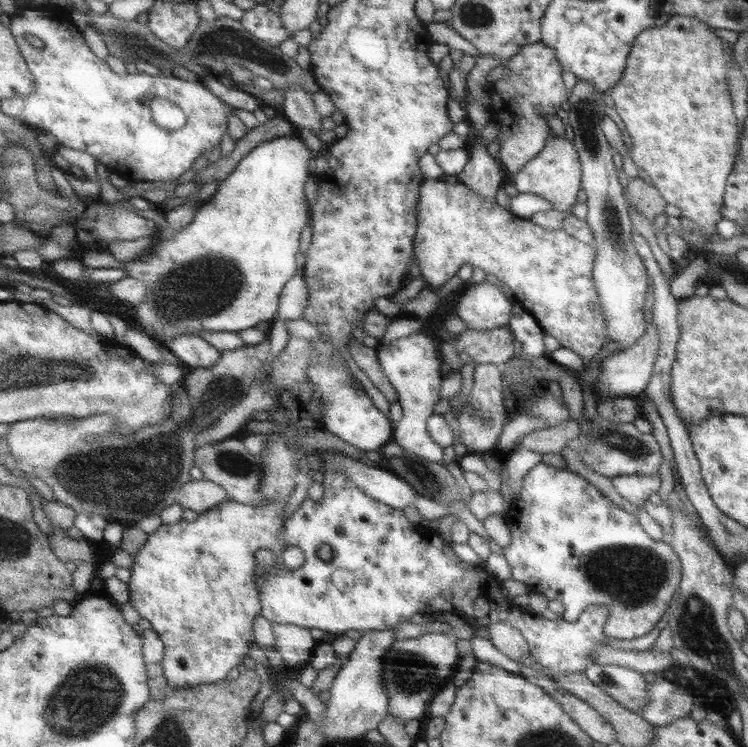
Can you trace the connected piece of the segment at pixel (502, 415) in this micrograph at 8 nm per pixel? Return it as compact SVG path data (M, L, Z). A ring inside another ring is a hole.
M477 364L474 378L469 403L462 408L456 420L460 431L458 441L466 446L467 453L479 455L482 452L495 452L497 441L511 412L504 406L504 394L502 394L504 378L497 364Z

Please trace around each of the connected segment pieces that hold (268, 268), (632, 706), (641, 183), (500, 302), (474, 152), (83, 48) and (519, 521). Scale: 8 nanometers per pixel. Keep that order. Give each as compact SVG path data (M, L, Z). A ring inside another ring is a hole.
M300 134L263 142L243 157L238 168L221 182L218 192L197 212L194 222L175 232L171 240L160 243L147 260L122 262L104 249L100 268L123 268L128 276L148 283L148 298L135 306L137 317L149 330L148 334L170 347L180 335L200 334L207 330L246 330L260 322L273 323L278 318L287 284L303 271L303 265L298 262L302 237L313 218L306 184L315 175L312 162L319 155Z
M592 663L584 671L586 677L599 685L624 708L639 715L645 702L649 702L649 683L636 670L614 664Z
M639 176L632 177L626 187L626 195L629 198L629 204L654 224L654 218L664 212L668 203L652 185Z
M485 280L468 286L454 314L468 324L467 330L487 331L509 324L513 303L500 286Z
M479 138L468 149L471 161L458 174L459 182L465 184L481 198L496 200L496 193L505 185L506 171L501 162L486 151L484 138Z
M50 6L37 10L26 9L16 11L16 15L8 21L38 84L38 90L26 98L20 96L3 99L3 111L8 116L32 124L44 132L51 132L59 144L90 152L96 156L96 160L107 164L114 173L125 177L129 182L177 181L196 164L200 156L208 156L210 152L214 152L214 148L222 146L230 130L230 116L236 114L238 108L220 100L200 81L189 82L166 72L160 76L152 76L146 72L120 76L108 62L95 54L87 35L72 23L67 10ZM30 36L38 36L45 43L45 48L36 48L28 40ZM158 98L167 98L179 104L188 113L188 124L180 130L160 126L155 121L152 110L152 102Z
M540 462L525 475L523 480L522 490L511 502L508 512L504 514L506 523L512 532L512 543L510 543L510 546L507 546L504 552L512 572L511 578L527 584L534 593L544 594L549 600L560 600L565 606L563 619L568 622L576 622L576 619L591 606L605 606L609 610L608 620L603 628L607 638L632 640L632 638L638 638L639 636L648 634L670 606L672 595L679 590L679 584L682 578L681 562L672 546L664 542L664 540L656 541L650 538L644 532L642 526L640 526L636 515L620 508L620 506L610 501L608 497L602 495L588 480L579 474L570 472L568 469L557 470L557 468Z

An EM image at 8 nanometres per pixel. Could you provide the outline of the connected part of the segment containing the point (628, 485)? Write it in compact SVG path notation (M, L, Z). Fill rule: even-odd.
M622 475L611 478L612 484L623 498L643 506L645 500L650 500L660 488L660 476Z

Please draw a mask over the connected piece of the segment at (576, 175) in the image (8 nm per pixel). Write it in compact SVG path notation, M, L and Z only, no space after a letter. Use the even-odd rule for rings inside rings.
M553 132L540 154L527 162L522 170L513 176L512 184L520 193L536 194L552 202L554 210L564 211L577 201L577 194L581 190L581 176L579 154L572 141L566 137L559 137Z

